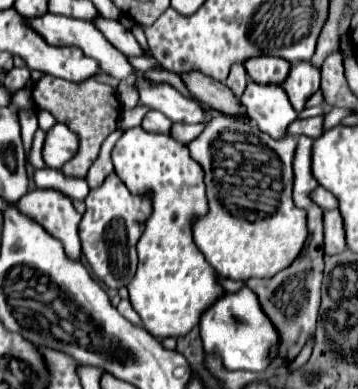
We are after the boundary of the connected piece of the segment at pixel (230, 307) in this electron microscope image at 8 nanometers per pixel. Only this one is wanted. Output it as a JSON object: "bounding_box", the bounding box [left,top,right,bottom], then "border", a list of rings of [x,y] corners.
{"bounding_box":[199,286,277,372],"border":[[[247,286],[233,294],[227,292],[219,300],[215,300],[215,304],[211,304],[207,312],[203,312],[199,328],[205,352],[217,354],[229,370],[261,372],[267,368],[271,354],[275,354],[277,350],[277,330],[263,314],[257,296]]]}

